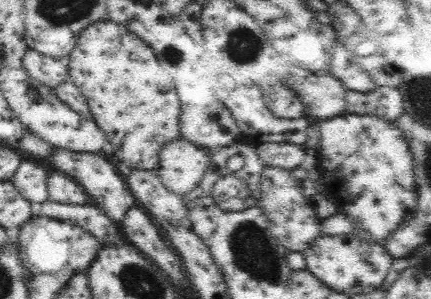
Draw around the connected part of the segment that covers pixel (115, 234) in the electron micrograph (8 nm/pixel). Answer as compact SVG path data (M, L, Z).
M48 200L42 205L33 206L33 209L34 216L70 221L76 227L88 229L98 239L106 235L106 245L116 245L116 243L122 241L116 223L110 221L98 207L90 207L90 205L62 205L62 203L53 203L53 201Z

